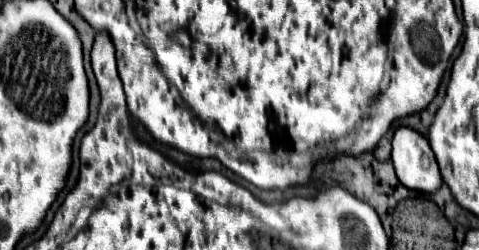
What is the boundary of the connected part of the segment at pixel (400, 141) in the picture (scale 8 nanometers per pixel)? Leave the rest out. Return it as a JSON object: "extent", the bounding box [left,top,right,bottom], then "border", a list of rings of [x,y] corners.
{"extent":[390,128,442,194],"border":[[[398,128],[392,138],[390,156],[396,176],[408,190],[432,194],[442,186],[440,170],[428,140],[412,128]]]}

